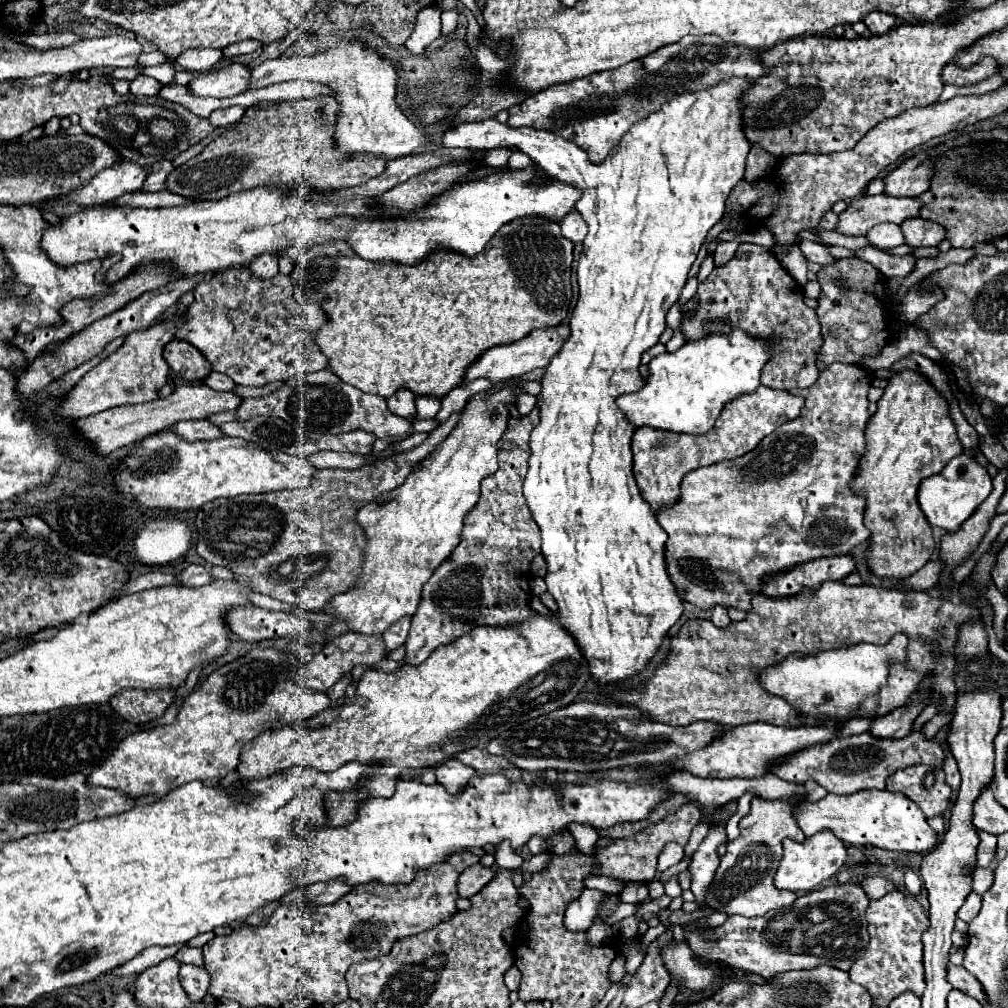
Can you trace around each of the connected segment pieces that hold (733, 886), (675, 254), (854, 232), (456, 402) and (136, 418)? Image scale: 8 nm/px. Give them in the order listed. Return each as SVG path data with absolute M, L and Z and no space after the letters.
M753 796L751 810L747 816L741 818L739 830L741 834L727 844L727 852L721 858L717 876L713 878L713 886L707 894L707 906L727 914L739 916L761 916L769 910L777 910L781 906L789 906L797 896L789 890L779 890L773 884L775 870L781 862L783 838L791 836L795 840L803 840L805 834L797 826L795 812L801 798L779 798L779 800L763 800Z
M729 80L725 84L713 86L709 90L699 90L697 94L681 94L679 98L673 98L673 102L669 102L667 106L663 106L659 110L659 114L651 114L649 118L645 118L645 122L639 122L633 126L633 130L629 130L629 134L625 134L625 138L621 140L621 146L617 146L617 150L613 150L613 154L609 154L609 158L601 164L593 164L587 154L579 148L573 146L571 142L565 142L565 138L557 138L557 134L549 134L547 130L535 130L535 128L511 128L509 124L501 124L495 118L483 120L483 122L473 122L473 124L461 124L455 126L451 130L447 130L441 138L443 148L467 148L467 150L493 150L493 148L519 148L521 152L529 154L529 158L541 166L549 176L567 182L571 186L577 186L577 190L581 192L581 198L577 200L575 208L581 212L583 220L589 226L589 232L583 240L583 254L579 258L579 266L577 266L577 274L579 274L579 302L573 310L573 316L569 320L569 338L563 342L561 350L551 358L551 362L545 366L545 374L541 378L541 392L537 396L537 408L539 408L539 424L533 428L531 432L531 440L529 440L529 448L531 448L531 456L529 456L529 472L525 478L525 486L523 486L523 494L527 500L527 506L533 514L533 520L537 522L537 526L541 528L541 538L543 538L543 546L541 546L541 554L545 556L547 562L547 590L553 594L553 598L557 600L559 606L559 622L571 630L571 634L575 636L575 640L579 640L579 646L589 662L589 670L591 676L599 682L599 684L611 684L611 682L621 682L629 676L633 676L635 672L643 670L645 664L653 658L653 654L657 652L663 636L667 634L667 630L679 620L679 616L683 614L683 602L675 592L673 582L669 580L669 574L665 570L665 558L663 558L663 548L665 548L665 540L667 534L665 530L657 524L655 514L649 506L649 502L643 500L639 486L635 484L635 476L633 476L633 464L631 464L631 436L635 432L635 426L627 422L627 418L619 412L615 398L627 392L637 392L645 382L639 374L639 360L641 354L645 350L649 350L653 344L659 342L659 336L665 330L665 316L669 312L669 308L677 302L677 298L681 296L681 290L685 286L687 274L697 258L697 252L701 248L701 242L705 240L707 232L723 218L725 214L725 200L729 196L729 192L737 186L737 182L743 180L745 174L745 158L751 150L751 144L743 138L743 124L741 124L741 106L739 106L739 96L749 88L749 80Z
M885 194L879 196L857 196L845 212L839 214L837 232L845 236L863 236L869 228L881 222L901 224L907 218L919 216L921 204L915 198L891 198Z
M479 378L479 380L473 380L473 382L469 382L469 384L463 384L463 386L453 388L453 390L443 398L441 410L439 410L439 414L435 416L437 424L445 422L451 414L461 412L461 410L465 408L465 404L467 404L467 400L469 400L471 396L475 396L477 392L481 392L481 390L485 390L485 388L489 388L489 386L491 386L489 380Z
M193 384L193 386L179 386L173 390L173 394L165 400L149 402L149 404L133 404L133 406L117 406L109 408L105 412L81 418L75 422L75 428L81 432L85 440L89 440L97 452L109 454L121 446L127 446L131 442L143 440L149 434L161 432L169 428L177 420L195 420L195 418L207 418L217 412L227 412L227 410L237 410L243 404L243 398L235 394L233 390L229 392L217 392L205 384Z

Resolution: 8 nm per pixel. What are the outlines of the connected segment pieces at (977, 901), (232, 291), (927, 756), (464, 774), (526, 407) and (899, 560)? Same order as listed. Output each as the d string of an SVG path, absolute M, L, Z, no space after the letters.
M971 892L971 894L967 896L967 900L965 900L965 904L959 908L957 916L959 916L961 920L965 920L965 922L971 922L971 920L979 914L979 908L981 908L981 896L977 896L975 892Z
M231 268L195 288L195 302L183 314L187 322L181 326L181 330L177 330L175 338L199 348L215 372L227 374L235 384L241 386L265 386L275 380L327 370L329 358L315 342L315 332L327 322L327 316L317 302L299 304L293 292L295 288L291 284L291 274L277 274L271 280L257 280L253 274L249 274L249 268Z
M921 726L911 730L903 738L877 738L869 732L853 734L847 738L835 738L833 742L829 742L829 746L813 746L813 750L805 750L805 754L797 754L793 762L785 762L785 766L777 770L777 776L797 784L815 780L831 794L853 794L865 788L885 790L885 780L901 768L915 766L915 764L943 768L945 762L943 744L947 742L949 732L951 732L949 726L943 726L933 738L927 738Z
M451 758L449 762L439 764L435 768L435 774L437 774L437 782L443 784L445 790L457 794L457 790L461 790L461 786L465 786L465 782L477 772L471 766L465 766L463 762Z
M521 394L517 398L516 406L522 415L527 415L536 406L536 397L529 394Z
M903 370L889 380L881 400L877 402L877 412L871 416L865 428L865 440L865 454L857 466L855 478L851 480L853 494L865 498L863 520L865 526L871 530L871 536L867 540L869 548L865 554L865 562L869 572L879 578L905 578L923 568L929 562L935 548L931 526L917 502L917 486L921 480L939 474L951 458L963 452L963 446L957 438L955 424L949 418L947 400L929 384L927 378L913 370Z

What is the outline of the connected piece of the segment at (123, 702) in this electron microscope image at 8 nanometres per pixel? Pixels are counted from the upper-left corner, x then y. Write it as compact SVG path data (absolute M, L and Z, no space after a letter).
M125 690L125 694L117 694L111 706L125 716L125 720L143 724L155 718L161 718L167 706L173 702L173 694L165 694L165 690L145 694L143 690Z

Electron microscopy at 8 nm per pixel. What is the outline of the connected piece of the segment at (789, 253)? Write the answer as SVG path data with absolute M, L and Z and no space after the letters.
M793 244L793 246L777 246L773 252L775 252L777 260L781 262L781 266L783 266L801 286L805 286L805 284L807 284L807 260L805 260L805 256L801 254L799 246L797 246L797 244Z

